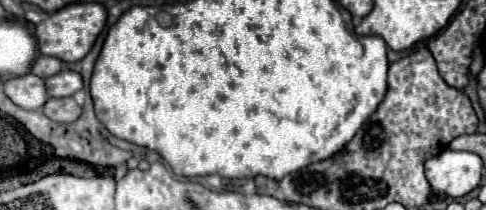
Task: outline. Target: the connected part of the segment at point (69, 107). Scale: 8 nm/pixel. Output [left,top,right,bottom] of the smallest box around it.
[42,97,82,123]

